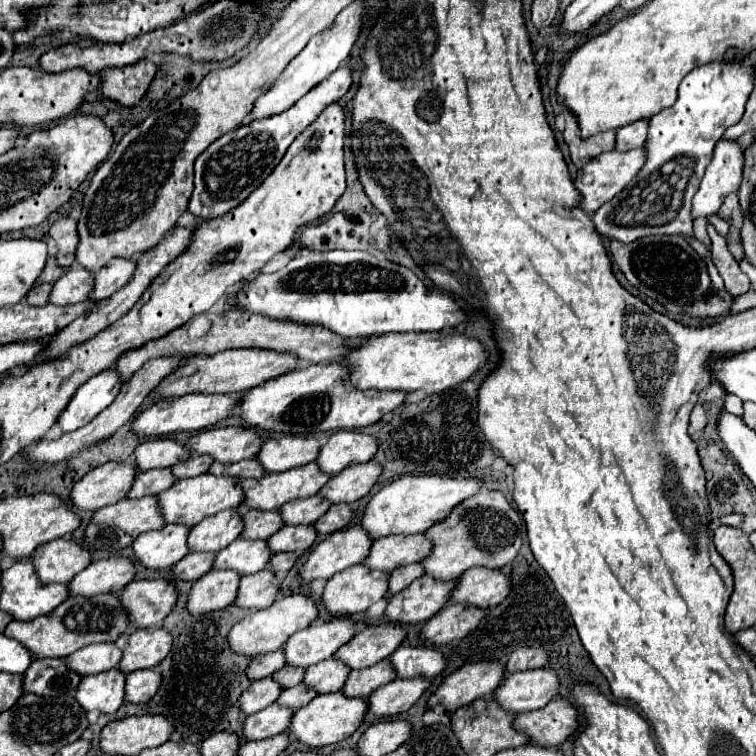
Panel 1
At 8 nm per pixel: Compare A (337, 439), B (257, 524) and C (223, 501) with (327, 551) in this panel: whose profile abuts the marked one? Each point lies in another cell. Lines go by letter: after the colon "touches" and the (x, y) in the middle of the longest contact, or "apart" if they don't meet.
A: apart
B: apart
C: apart

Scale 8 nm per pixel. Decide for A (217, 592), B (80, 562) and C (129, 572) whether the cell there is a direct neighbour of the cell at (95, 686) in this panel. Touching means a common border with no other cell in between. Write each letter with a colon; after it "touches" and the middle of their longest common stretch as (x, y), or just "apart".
A: apart
B: apart
C: apart

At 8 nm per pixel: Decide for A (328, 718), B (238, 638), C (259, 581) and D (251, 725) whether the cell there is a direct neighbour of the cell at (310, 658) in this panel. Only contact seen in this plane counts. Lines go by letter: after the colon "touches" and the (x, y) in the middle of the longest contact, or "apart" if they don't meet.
A: apart
B: touches (295, 632)
C: apart
D: apart

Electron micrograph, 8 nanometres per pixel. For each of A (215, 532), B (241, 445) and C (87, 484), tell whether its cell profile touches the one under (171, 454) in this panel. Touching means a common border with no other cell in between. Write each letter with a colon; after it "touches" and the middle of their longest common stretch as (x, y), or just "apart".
A: apart
B: touches (188, 448)
C: touches (135, 464)

